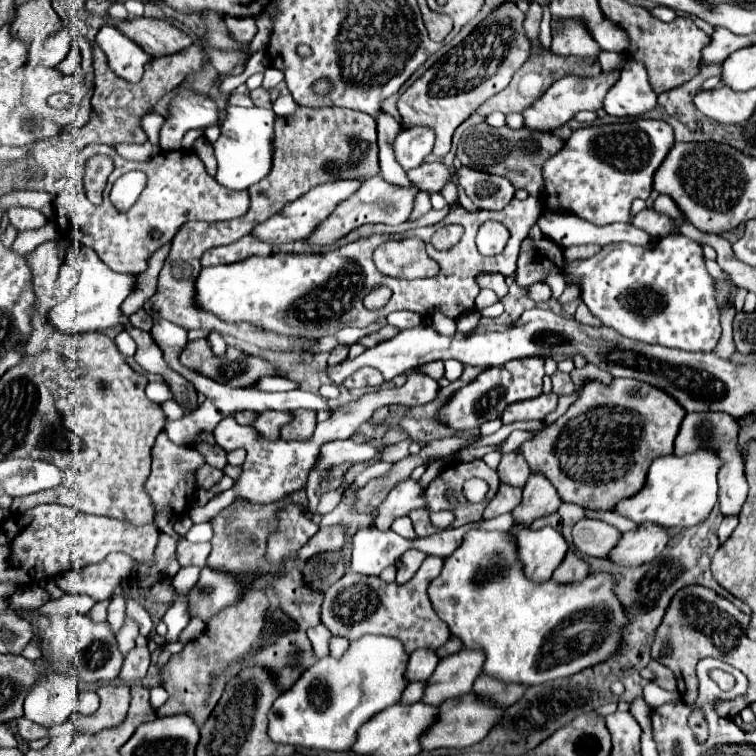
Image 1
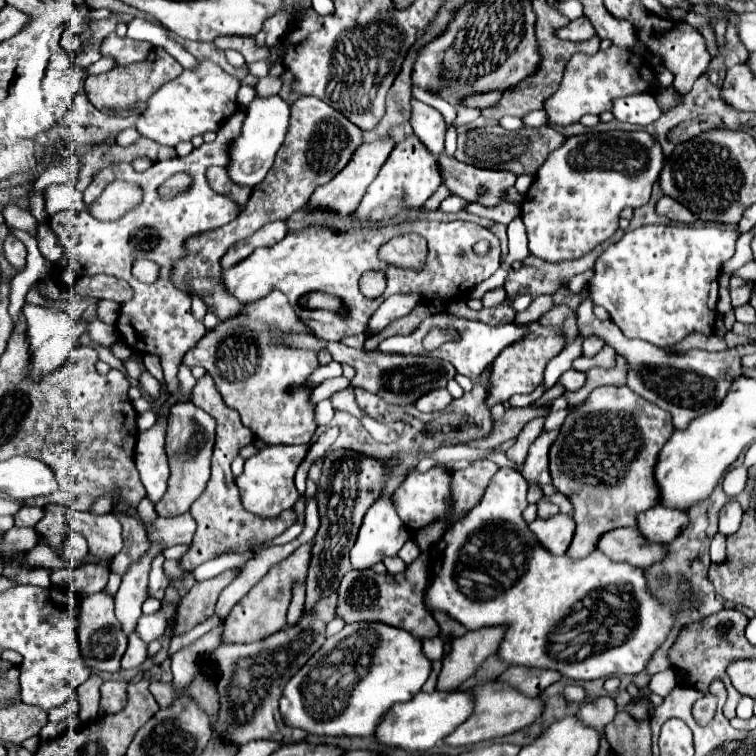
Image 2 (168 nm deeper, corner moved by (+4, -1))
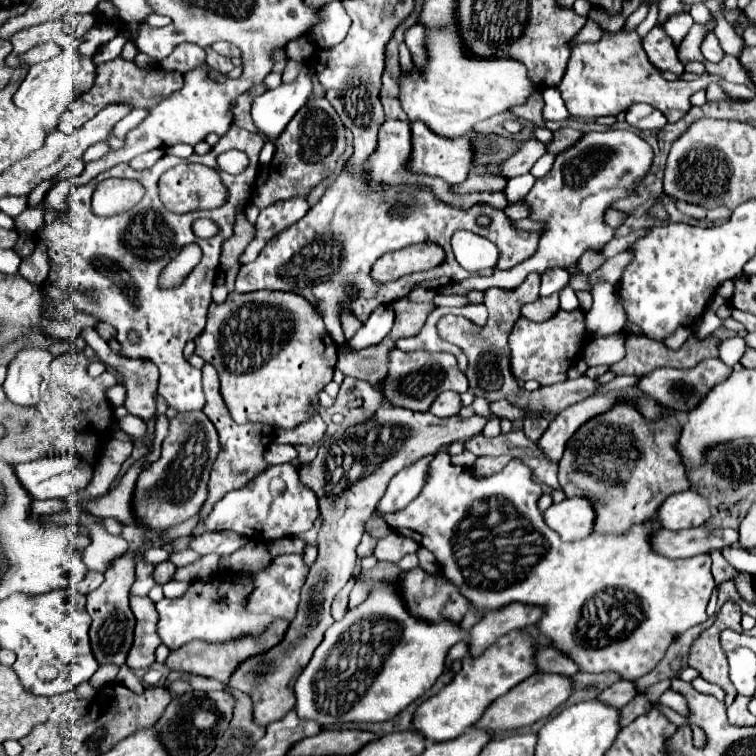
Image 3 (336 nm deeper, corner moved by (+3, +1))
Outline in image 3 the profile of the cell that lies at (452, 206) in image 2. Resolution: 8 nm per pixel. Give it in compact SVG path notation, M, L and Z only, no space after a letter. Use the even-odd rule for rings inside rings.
M523 174L523 176L511 178L511 180L507 182L507 188L505 188L507 198L509 198L509 204L511 204L511 202L517 202L517 200L521 200L521 198L525 198L527 192L531 190L533 180L535 180L535 178L533 178L531 174Z

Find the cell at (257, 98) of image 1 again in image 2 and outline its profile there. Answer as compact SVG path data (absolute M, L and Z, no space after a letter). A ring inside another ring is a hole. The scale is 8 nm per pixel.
M264 76L256 82L256 96L274 96L280 90L280 78L278 76Z

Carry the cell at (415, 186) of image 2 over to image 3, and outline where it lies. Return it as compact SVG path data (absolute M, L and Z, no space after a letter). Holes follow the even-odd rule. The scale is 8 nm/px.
M419 120L411 122L411 130L413 130L413 154L409 168L413 172L441 176L449 184L459 184L467 178L469 170L473 168L473 138L477 136L477 132L469 132L461 138L445 138L431 132L431 128L427 128L427 124Z

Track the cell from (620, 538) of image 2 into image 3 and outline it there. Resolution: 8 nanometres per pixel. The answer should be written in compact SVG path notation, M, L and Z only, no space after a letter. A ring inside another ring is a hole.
M705 526L691 530L659 530L651 538L651 546L655 552L669 558L691 558L697 554L709 554L713 550L723 550L727 546L735 546L739 532L733 528L717 528L709 530Z

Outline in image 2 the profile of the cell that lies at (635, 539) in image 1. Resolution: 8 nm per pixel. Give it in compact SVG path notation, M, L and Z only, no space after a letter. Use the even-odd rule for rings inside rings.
M654 506L654 510L638 514L636 528L640 530L640 534L644 534L644 538L650 538L650 542L670 544L686 524L688 524L686 512Z

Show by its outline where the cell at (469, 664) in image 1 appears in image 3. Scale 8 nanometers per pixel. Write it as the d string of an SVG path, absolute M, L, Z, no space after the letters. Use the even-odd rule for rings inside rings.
M511 604L507 608L499 608L499 612L487 612L485 618L471 628L471 656L479 656L497 638L505 636L515 628L537 624L539 616L543 616L543 608L533 608L529 604Z

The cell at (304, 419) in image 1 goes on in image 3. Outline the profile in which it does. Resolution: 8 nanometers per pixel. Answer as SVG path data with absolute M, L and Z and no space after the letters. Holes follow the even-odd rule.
M231 292L223 304L211 302L207 326L195 338L195 346L195 352L219 372L221 394L233 420L239 424L263 422L277 428L293 428L305 422L309 418L309 410L319 408L317 392L331 382L337 364L337 344L331 342L331 336L327 338L327 328L319 308L295 292Z

